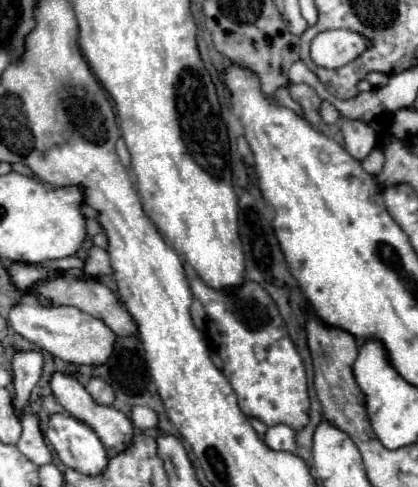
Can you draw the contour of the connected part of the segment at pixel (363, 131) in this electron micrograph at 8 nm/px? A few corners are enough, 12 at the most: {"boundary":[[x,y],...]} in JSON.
{"boundary":[[344,120],[344,148],[360,162],[376,148],[364,122]]}

